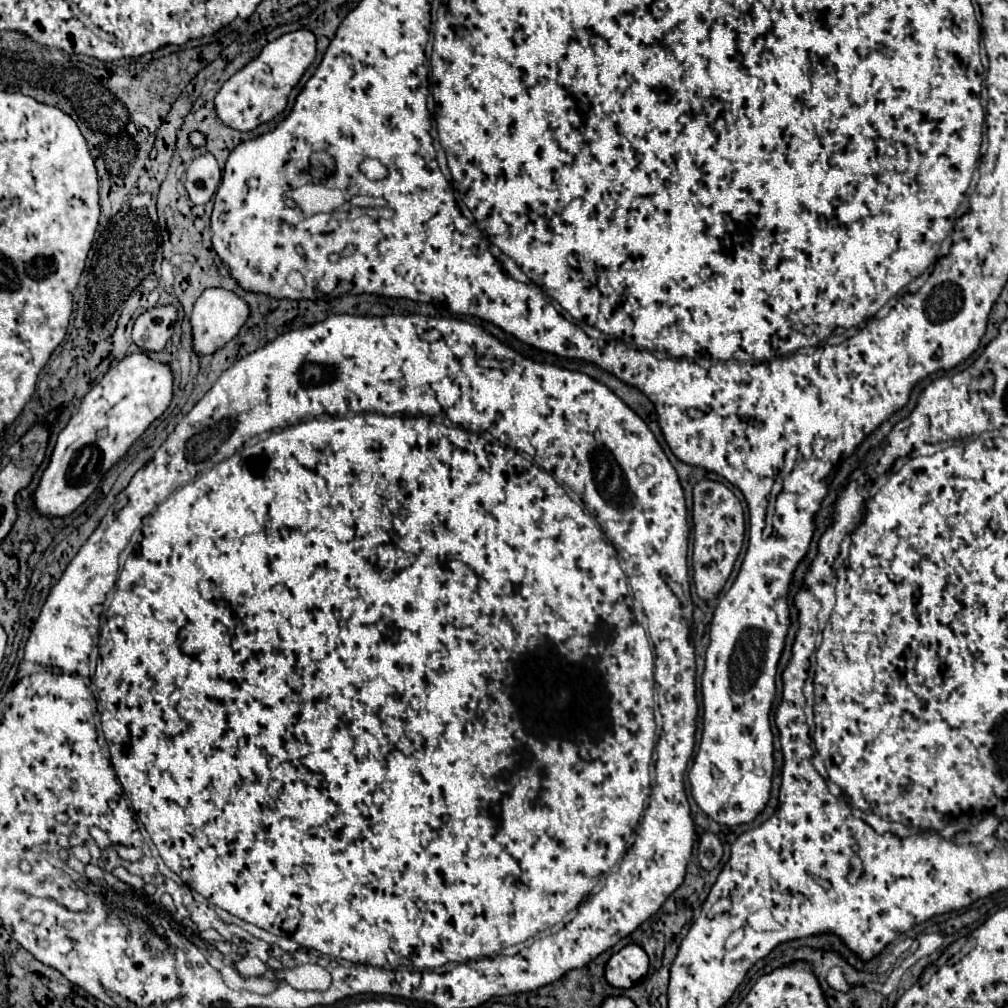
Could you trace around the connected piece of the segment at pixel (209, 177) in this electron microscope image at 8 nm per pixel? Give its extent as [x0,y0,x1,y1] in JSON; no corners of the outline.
[186,152,222,205]

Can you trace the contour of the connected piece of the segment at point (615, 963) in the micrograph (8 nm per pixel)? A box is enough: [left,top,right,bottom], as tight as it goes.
[606,944,648,988]

